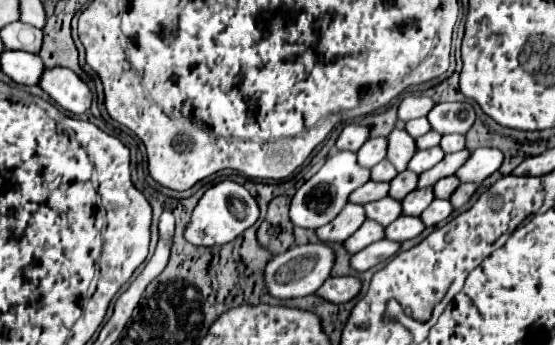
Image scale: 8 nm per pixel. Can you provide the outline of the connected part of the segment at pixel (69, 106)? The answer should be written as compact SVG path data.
M48 68L42 74L40 88L66 112L84 114L92 104L90 88L68 68Z

